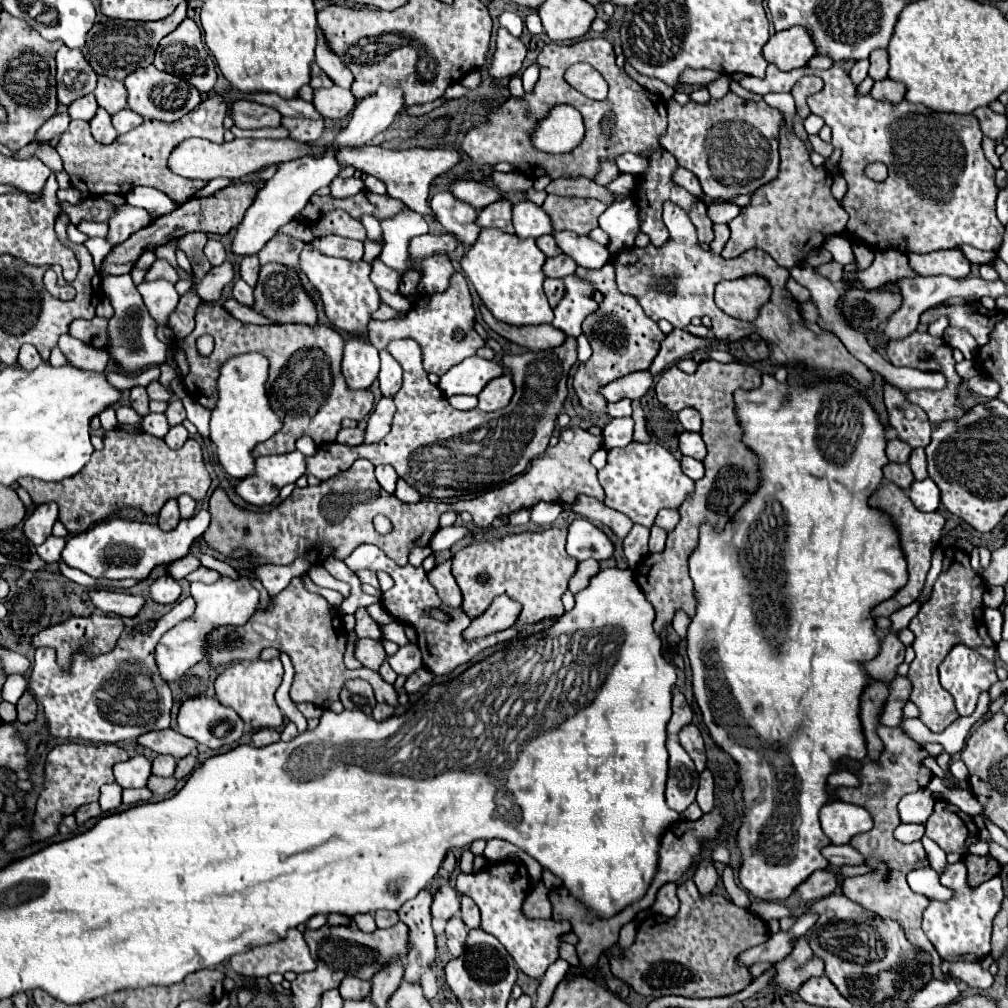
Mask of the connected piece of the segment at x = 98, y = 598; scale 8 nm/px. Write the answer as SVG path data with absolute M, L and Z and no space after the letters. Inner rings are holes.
M90 590L88 592L92 604L108 614L118 616L134 616L144 606L144 598L132 596L126 592L114 592L114 590Z

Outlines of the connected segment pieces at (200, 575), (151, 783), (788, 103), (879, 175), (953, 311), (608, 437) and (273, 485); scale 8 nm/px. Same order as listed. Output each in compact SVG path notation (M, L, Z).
M200 566L200 568L196 568L192 574L188 574L188 580L190 580L190 582L194 582L194 580L200 580L200 582L212 584L212 582L216 582L218 578L222 578L222 574L220 574L220 572L216 572L216 570L210 570L210 568L204 568L204 566Z
M150 776L148 778L148 788L156 794L156 796L166 796L168 792L172 792L176 786L174 778L158 778L158 776Z
M770 94L770 100L766 100L766 102L768 102L768 106L778 108L786 116L784 122L788 124L788 128L794 126L796 110L794 110L794 98L792 98L792 94Z
M874 162L874 164L870 164L870 166L866 168L866 174L868 174L868 176L872 176L872 180L878 180L878 182L882 182L882 180L888 176L888 168L886 168L884 164L878 164L878 162Z
M980 302L976 304L968 304L968 306L954 306L954 304L938 304L936 308L926 310L920 316L920 324L932 324L936 322L940 316L948 318L948 324L960 330L966 330L968 334L972 334L976 338L976 342L982 346L988 342L988 334L990 328L1004 318L1002 312L998 310L988 310L984 308Z
M612 418L604 428L604 446L606 450L614 446L626 446L632 442L632 418Z
M298 450L290 454L262 456L256 458L254 474L244 478L244 482L236 486L236 492L250 504L266 506L278 498L278 492L286 484L296 482L304 472L304 454L300 454Z

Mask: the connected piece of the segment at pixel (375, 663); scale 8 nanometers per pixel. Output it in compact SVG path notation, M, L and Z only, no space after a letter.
M356 640L354 644L354 658L360 660L366 668L370 670L378 670L382 666L382 662L386 660L386 652L382 648L382 644L374 642L374 640Z

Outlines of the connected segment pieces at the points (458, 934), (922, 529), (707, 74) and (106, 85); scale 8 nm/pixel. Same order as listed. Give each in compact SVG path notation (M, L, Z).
M450 918L448 920L448 926L446 926L446 936L458 938L464 944L466 942L466 936L468 936L468 926L460 918Z
M884 482L870 498L868 498L868 504L870 506L876 506L882 514L886 514L892 524L896 526L898 530L898 538L900 538L900 548L904 552L904 558L908 562L908 582L906 586L902 586L892 598L888 600L882 600L880 604L876 604L872 610L872 616L874 618L880 618L880 616L890 616L890 612L910 604L910 600L914 600L914 596L918 596L918 592L922 590L922 584L926 580L926 574L930 570L930 556L932 556L932 550L936 548L940 536L942 536L942 528L944 528L944 516L940 516L938 512L922 512L918 508L914 508L914 504L910 502L906 490L898 488L896 484L890 484L890 482Z
M694 70L694 72L686 72L686 82L688 84L698 84L698 86L708 86L710 82L714 82L716 78L720 78L720 72L714 70Z
M100 76L98 86L94 90L98 106L102 106L108 114L116 114L126 106L126 88L118 80L110 80Z

